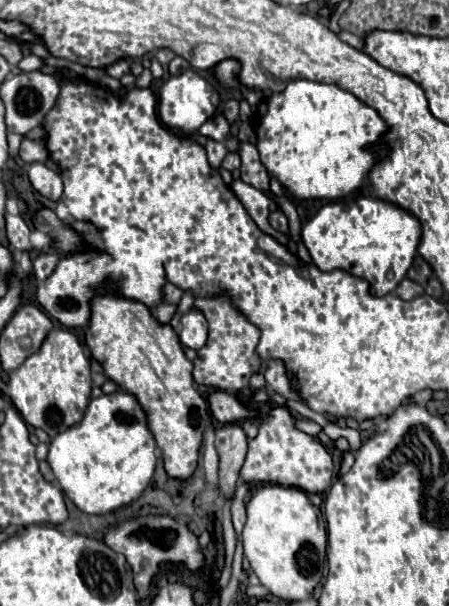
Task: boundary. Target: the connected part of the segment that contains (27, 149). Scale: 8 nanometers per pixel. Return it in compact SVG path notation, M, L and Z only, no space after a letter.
M23 138L21 148L19 148L19 158L23 162L44 162L47 160L48 152L45 145L29 138Z

